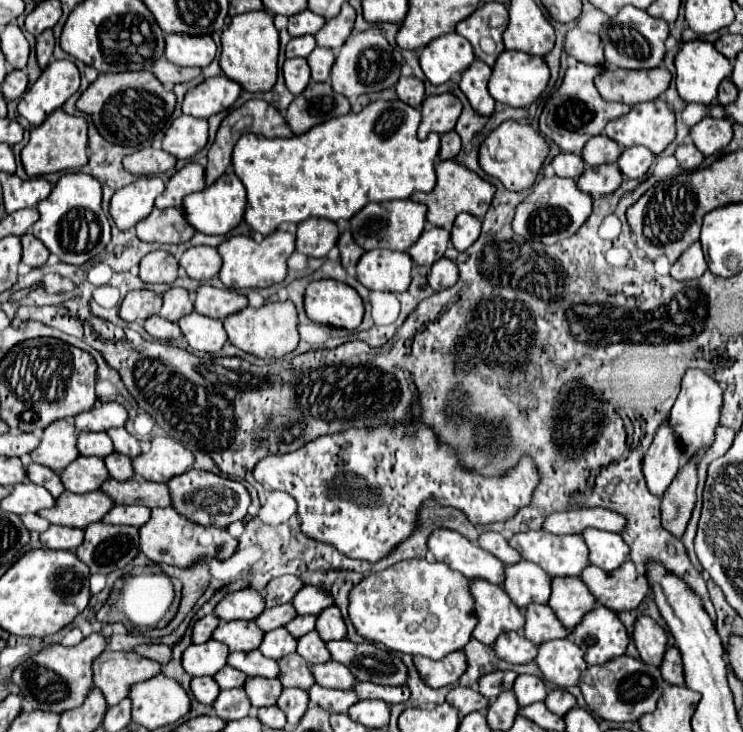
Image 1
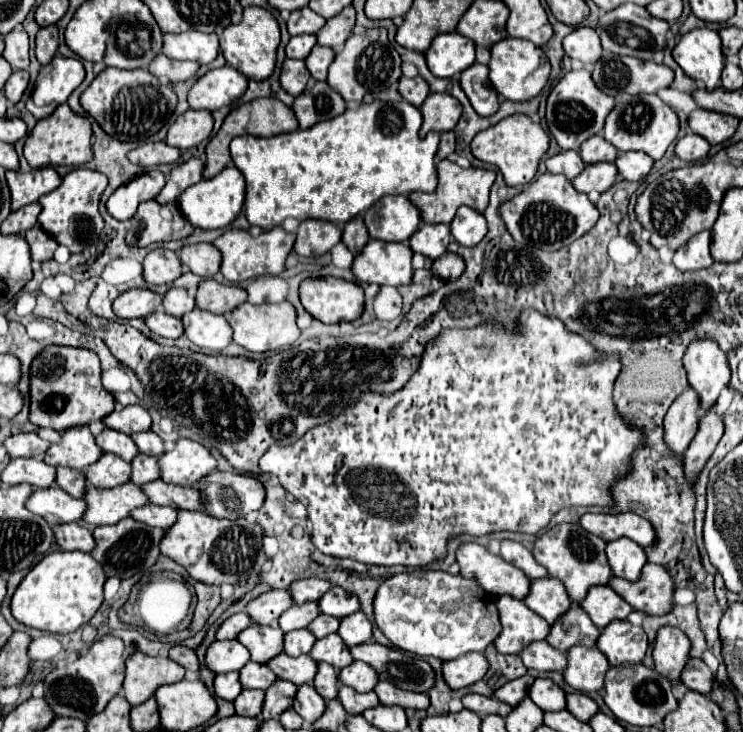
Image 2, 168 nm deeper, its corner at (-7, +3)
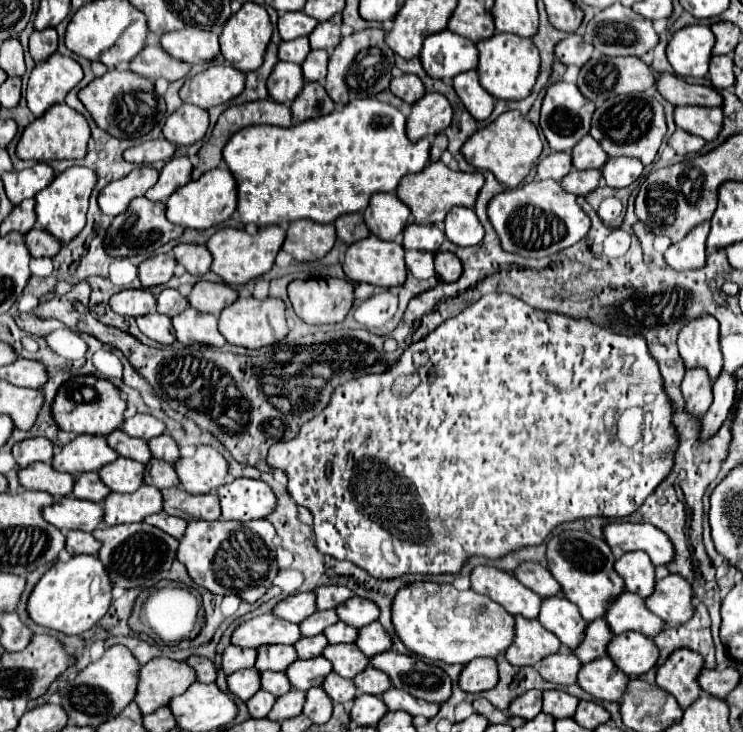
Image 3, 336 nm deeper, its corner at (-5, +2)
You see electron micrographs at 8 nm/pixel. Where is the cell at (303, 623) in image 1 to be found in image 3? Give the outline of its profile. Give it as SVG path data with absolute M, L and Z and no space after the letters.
M338 621L336 625L330 625L328 629L324 629L324 635L328 637L328 643L354 643L358 629L344 625L342 621Z

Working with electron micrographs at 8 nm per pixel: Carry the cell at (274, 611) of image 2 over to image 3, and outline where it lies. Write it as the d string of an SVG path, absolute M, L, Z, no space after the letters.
M294 593L290 597L284 597L280 603L276 603L276 607L272 609L272 613L280 619L292 621L292 623L300 623L304 621L308 615L312 615L316 611L316 601L314 601L314 593Z

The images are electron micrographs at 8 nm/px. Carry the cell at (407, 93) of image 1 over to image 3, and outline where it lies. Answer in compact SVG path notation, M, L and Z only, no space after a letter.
M402 75L402 77L398 77L398 79L392 79L390 91L392 91L396 97L400 97L402 101L410 103L410 105L416 103L416 101L426 93L420 77L416 77L416 75Z

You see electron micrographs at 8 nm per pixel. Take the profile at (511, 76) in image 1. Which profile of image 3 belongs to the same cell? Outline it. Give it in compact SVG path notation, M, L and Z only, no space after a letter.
M496 33L494 37L476 43L476 47L480 53L480 63L478 63L480 85L494 99L518 101L518 99L528 97L540 71L540 53L530 39L524 39L512 33Z

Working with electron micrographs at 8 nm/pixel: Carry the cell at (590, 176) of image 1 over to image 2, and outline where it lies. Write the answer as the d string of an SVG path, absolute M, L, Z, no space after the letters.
M602 162L602 164L592 164L592 166L586 166L574 180L572 180L572 186L578 190L578 192L606 192L614 182L616 182L616 174L618 170L614 168L614 164L610 162Z

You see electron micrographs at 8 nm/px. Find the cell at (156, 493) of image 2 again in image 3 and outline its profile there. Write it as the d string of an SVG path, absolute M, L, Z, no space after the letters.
M168 487L162 489L162 497L164 497L164 511L168 515L176 515L186 521L220 519L220 505L216 493L190 495L182 487Z

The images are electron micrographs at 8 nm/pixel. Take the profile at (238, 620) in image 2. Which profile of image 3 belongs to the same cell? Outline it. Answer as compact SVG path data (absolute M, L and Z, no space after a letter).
M272 613L252 617L238 625L232 633L232 645L238 647L260 647L260 645L274 645L274 643L286 643L294 645L300 639L298 625L278 619Z

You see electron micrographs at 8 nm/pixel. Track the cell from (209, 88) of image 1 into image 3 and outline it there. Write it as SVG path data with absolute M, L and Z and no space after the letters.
M212 65L206 71L186 79L180 89L180 99L184 103L210 109L222 105L244 91L244 73L230 65Z

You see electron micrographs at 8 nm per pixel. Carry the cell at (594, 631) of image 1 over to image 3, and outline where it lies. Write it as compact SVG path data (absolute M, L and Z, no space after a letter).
M622 633L614 635L608 643L608 657L620 667L628 677L640 677L656 665L658 649L652 639L640 633Z

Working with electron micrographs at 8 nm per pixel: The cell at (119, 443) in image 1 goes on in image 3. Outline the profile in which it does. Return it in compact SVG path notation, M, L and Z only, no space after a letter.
M162 433L160 437L148 439L148 447L150 447L152 457L164 459L164 461L168 461L168 463L174 463L174 461L180 457L178 445L176 445L174 439L172 439L170 435L166 435L166 433Z

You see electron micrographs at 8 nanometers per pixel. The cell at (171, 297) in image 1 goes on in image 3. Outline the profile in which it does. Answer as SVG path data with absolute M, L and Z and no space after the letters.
M164 289L158 295L158 313L164 313L168 317L176 317L188 307L190 307L188 299L182 297L178 289Z

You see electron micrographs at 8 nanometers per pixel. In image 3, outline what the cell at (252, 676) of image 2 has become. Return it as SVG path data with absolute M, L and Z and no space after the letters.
M262 671L260 673L260 683L262 689L280 697L282 693L288 693L292 687L288 683L288 677L284 673L274 673L274 671Z

